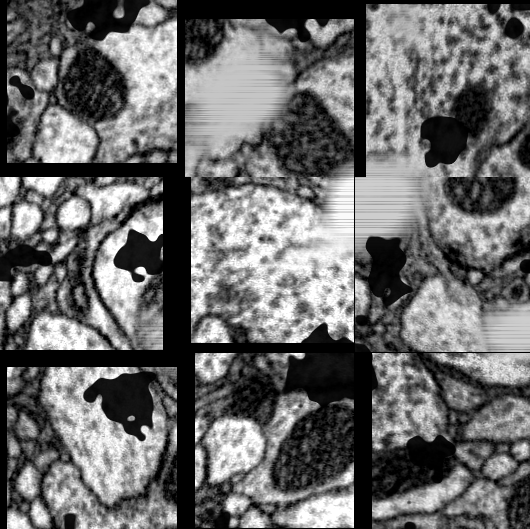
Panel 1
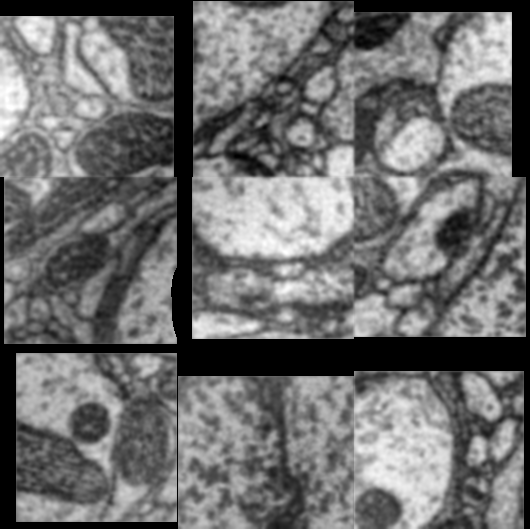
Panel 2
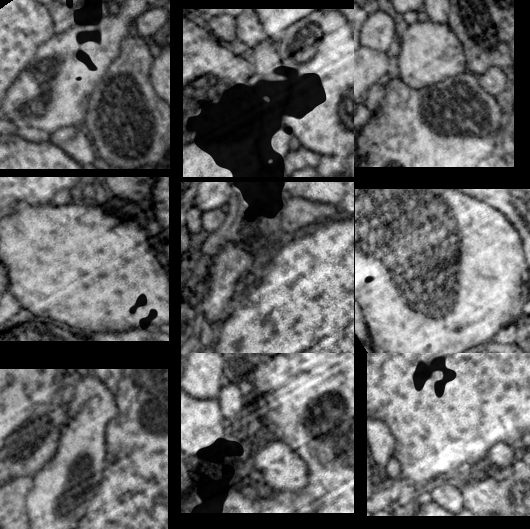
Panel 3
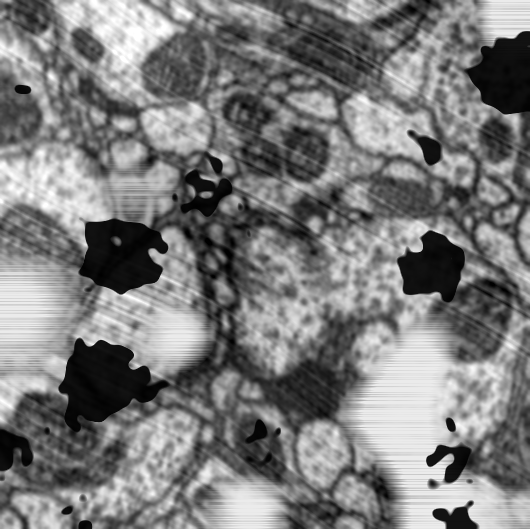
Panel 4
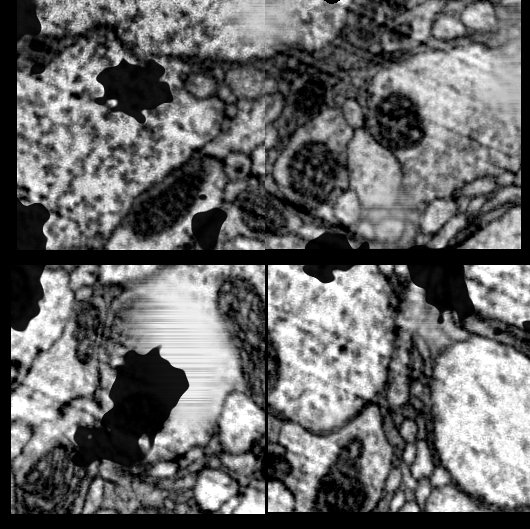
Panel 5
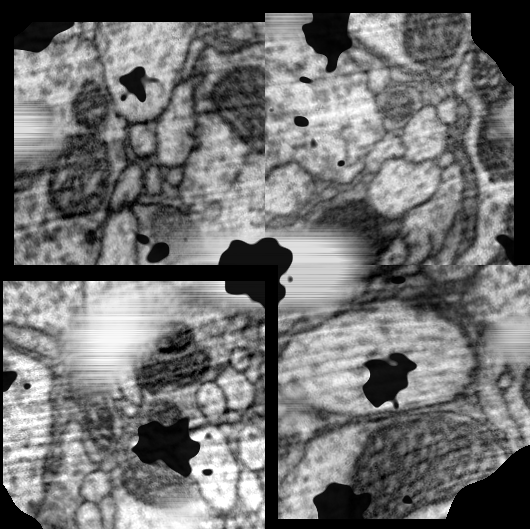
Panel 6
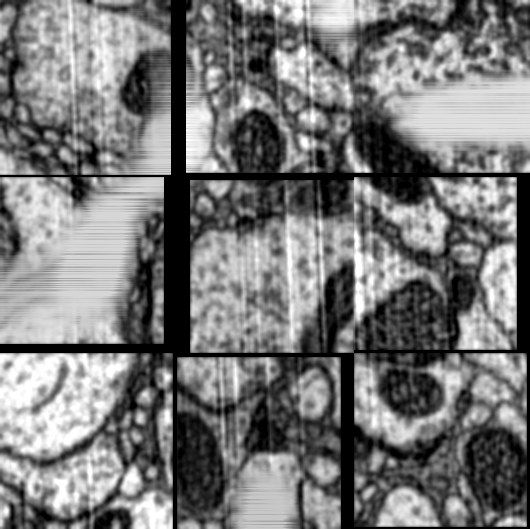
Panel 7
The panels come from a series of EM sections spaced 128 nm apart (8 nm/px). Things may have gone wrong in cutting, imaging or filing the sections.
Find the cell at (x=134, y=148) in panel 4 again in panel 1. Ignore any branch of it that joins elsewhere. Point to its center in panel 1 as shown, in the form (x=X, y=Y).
(x=107, y=203)

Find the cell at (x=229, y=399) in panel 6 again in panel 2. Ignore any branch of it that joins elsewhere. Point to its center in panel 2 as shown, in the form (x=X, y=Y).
(x=300, y=133)

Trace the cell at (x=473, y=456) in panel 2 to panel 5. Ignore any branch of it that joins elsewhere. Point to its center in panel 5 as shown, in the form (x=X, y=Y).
(x=447, y=27)

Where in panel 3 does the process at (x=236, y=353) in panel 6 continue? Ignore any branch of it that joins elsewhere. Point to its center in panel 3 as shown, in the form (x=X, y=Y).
(x=447, y=496)

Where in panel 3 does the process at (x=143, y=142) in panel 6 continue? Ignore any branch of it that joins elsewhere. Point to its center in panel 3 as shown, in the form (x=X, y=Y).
(x=300, y=159)

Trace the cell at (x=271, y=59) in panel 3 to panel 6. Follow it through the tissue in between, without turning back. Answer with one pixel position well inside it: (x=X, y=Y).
(x=175, y=134)

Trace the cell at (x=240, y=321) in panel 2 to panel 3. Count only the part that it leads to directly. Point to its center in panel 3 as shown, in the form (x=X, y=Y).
(x=63, y=17)

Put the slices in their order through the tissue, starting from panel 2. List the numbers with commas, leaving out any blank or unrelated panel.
2, 5, 7, 1, 3, 4, 6

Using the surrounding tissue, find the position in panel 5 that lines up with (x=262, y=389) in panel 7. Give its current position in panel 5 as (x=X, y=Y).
(x=280, y=409)

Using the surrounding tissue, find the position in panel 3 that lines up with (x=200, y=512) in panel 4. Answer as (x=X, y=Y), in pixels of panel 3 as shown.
(x=39, y=93)

